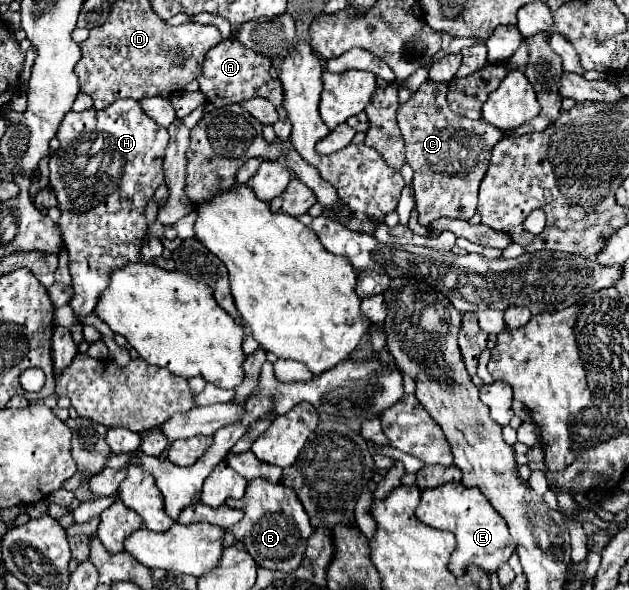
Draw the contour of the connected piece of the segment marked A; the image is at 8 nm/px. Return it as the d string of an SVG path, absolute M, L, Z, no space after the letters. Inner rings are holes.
M227 38L207 52L197 82L207 102L211 102L213 106L227 106L231 102L243 102L249 98L265 98L277 108L283 104L283 88L277 78L271 78L269 70L271 70L269 58L257 56L257 52L245 48L239 40Z

